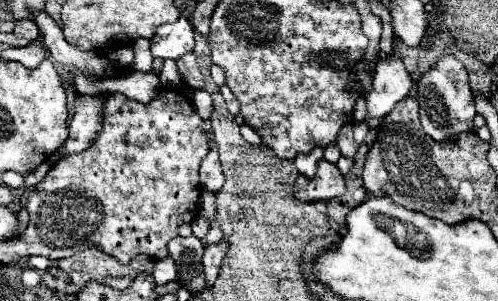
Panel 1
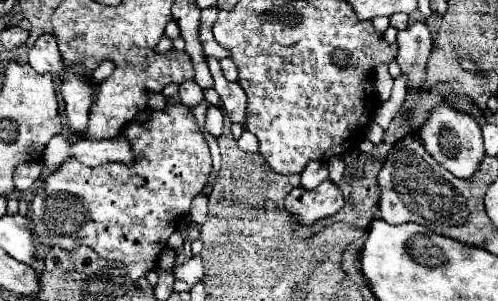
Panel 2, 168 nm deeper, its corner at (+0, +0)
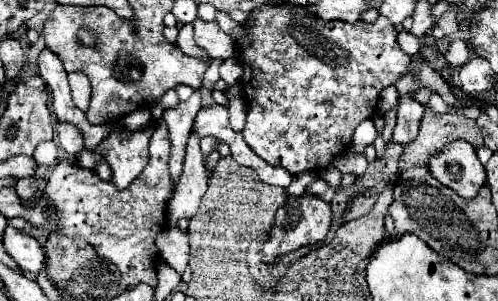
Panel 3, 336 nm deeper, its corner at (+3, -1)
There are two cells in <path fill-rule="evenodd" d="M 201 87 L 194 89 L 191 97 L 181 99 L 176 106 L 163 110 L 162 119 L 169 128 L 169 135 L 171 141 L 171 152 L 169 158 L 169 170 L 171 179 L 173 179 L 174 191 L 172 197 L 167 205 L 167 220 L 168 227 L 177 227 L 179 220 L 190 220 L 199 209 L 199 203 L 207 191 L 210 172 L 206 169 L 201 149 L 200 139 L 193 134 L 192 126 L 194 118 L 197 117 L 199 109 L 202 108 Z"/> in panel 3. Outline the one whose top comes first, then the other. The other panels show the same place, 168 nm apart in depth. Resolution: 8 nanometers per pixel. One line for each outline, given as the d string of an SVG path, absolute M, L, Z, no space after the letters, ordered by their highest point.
M201 87L194 89L191 97L181 99L176 106L163 110L162 119L169 128L171 152L169 170L173 185L178 184L186 156L188 138L193 134L192 126L199 109L202 108Z
M192 134L188 138L186 156L178 184L174 185L172 197L167 205L168 227L177 227L179 220L190 220L199 209L199 203L207 191L210 172L206 169L200 139Z

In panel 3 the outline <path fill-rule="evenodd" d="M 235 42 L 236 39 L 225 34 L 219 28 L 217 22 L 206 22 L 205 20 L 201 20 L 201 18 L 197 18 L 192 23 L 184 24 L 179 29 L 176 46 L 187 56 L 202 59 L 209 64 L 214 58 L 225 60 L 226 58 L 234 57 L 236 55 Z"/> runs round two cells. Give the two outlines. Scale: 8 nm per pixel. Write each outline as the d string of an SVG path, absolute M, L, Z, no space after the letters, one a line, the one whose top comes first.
M201 18L192 22L194 29L194 41L197 47L205 49L206 54L212 59L225 60L236 55L236 39L231 38L219 28L217 22L206 22Z
M192 23L184 24L182 28L179 29L176 46L187 56L202 59L208 62L208 64L212 61L212 57L206 54L205 49L197 47L197 44L195 44Z

